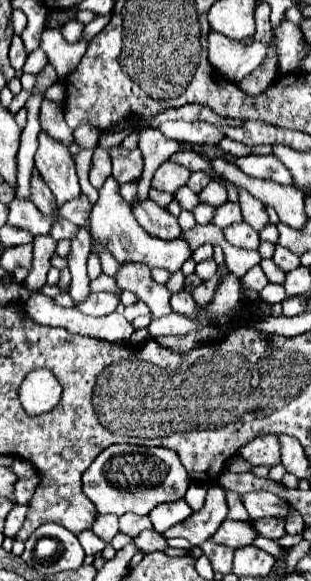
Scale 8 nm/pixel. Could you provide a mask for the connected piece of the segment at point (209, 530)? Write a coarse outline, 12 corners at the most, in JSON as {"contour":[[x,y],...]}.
{"contour":[[208,489],[204,507],[164,537],[192,545],[214,535],[228,515],[224,489]]}

